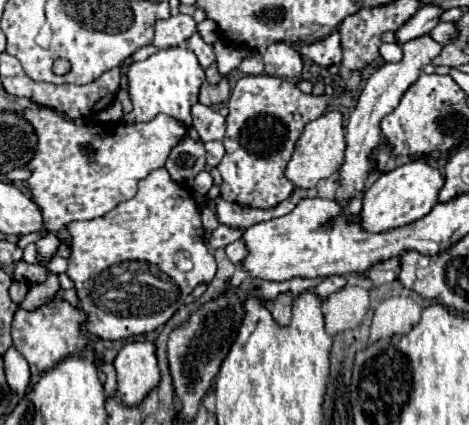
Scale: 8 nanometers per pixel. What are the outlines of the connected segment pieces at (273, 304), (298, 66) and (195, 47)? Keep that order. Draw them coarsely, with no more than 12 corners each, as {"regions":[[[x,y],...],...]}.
{"regions":[[[283,292],[265,300],[267,310],[279,326],[291,320],[293,294]],[[285,42],[263,54],[265,74],[299,78],[301,54]],[[199,32],[187,40],[189,50],[203,68],[215,60],[213,46]]]}

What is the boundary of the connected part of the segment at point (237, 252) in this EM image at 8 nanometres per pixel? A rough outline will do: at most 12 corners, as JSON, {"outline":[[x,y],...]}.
{"outline":[[243,240],[225,246],[229,260],[239,264],[247,256]]}

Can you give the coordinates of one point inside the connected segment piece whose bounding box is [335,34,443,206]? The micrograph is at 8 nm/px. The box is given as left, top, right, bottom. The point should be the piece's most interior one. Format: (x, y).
(384, 89)

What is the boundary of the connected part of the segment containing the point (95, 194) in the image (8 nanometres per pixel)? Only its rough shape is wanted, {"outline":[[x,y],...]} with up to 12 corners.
{"outline":[[23,110],[39,136],[29,188],[47,266],[73,220],[133,198],[189,134],[151,122],[79,126]]}

